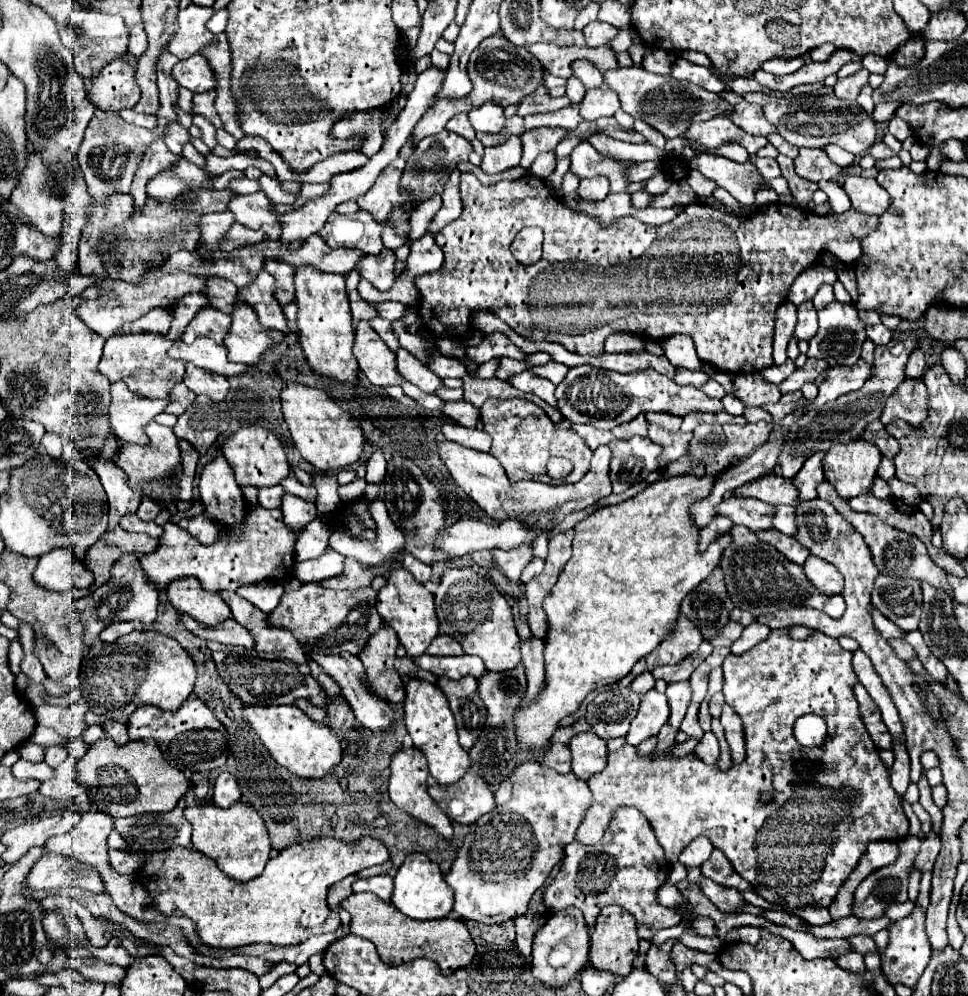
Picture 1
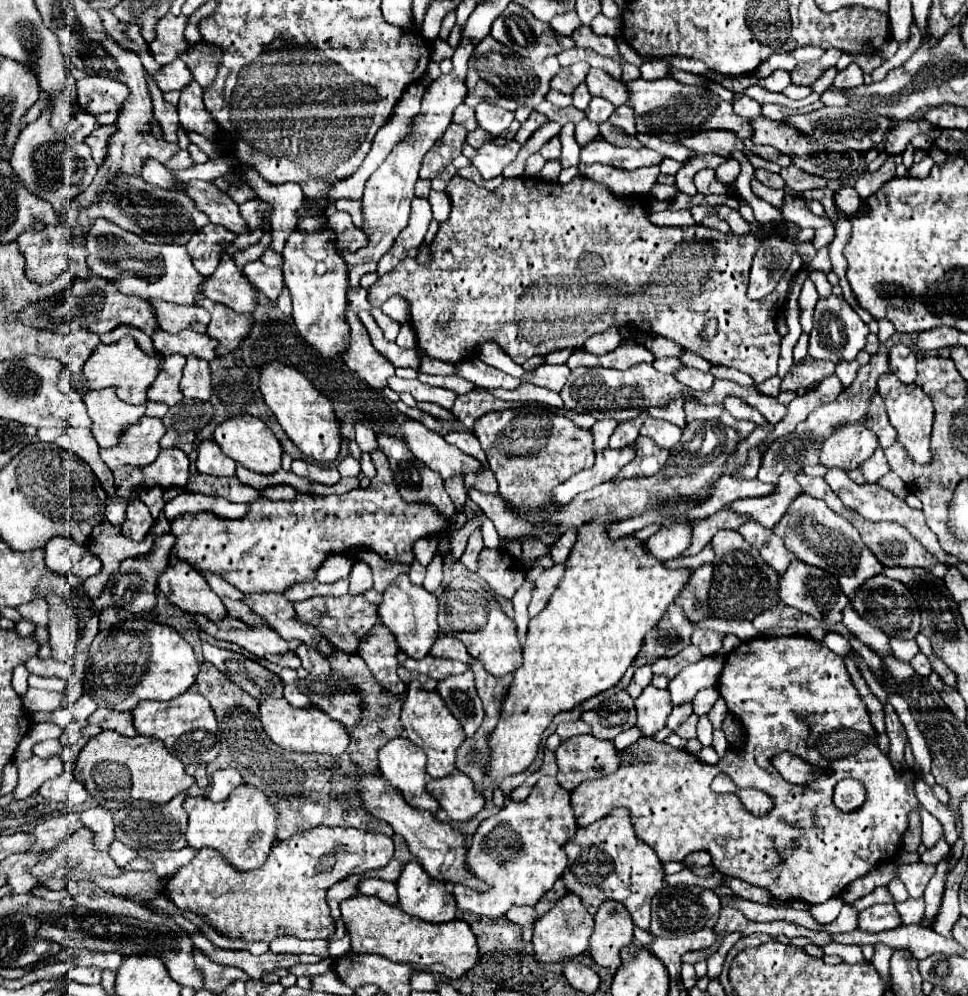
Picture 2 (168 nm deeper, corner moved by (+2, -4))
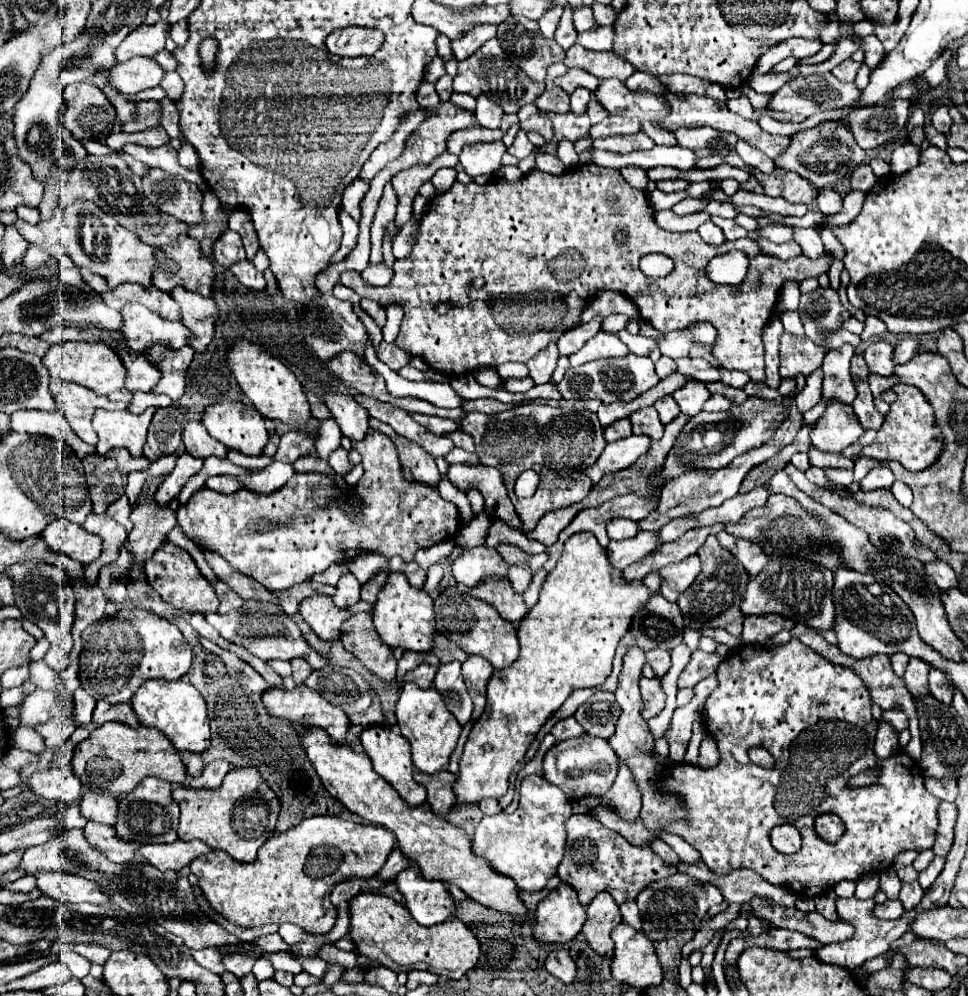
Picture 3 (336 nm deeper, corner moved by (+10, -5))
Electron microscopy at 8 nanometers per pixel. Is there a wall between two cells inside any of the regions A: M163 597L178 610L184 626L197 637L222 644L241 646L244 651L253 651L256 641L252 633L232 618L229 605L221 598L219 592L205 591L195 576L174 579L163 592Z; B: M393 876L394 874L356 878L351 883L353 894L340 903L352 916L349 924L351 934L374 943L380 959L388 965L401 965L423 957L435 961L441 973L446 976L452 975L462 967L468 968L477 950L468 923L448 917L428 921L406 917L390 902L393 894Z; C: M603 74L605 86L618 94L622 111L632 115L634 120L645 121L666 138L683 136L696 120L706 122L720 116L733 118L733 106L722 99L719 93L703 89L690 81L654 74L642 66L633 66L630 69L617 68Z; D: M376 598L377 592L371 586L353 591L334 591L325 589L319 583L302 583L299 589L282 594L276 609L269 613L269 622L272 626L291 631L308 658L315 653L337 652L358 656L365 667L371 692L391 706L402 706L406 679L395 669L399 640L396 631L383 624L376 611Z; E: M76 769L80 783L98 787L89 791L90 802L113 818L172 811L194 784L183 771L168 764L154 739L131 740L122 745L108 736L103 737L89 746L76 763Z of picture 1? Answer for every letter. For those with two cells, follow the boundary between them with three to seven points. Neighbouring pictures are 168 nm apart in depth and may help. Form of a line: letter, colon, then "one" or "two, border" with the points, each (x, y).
A: two, border (181, 614), (189, 614), (207, 626), (214, 626), (228, 617), (231, 618)
B: two, border (353, 892), (369, 891), (389, 901)
C: one
D: two, border (382, 623), (367, 639), (360, 652), (356, 655)
E: one

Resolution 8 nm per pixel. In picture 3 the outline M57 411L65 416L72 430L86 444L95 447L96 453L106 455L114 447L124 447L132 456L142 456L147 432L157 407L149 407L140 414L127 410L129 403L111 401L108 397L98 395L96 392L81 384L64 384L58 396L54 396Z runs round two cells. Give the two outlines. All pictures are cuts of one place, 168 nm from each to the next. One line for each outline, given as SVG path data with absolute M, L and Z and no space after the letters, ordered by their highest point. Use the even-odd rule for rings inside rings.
M64 384L64 388L58 396L54 396L54 400L57 411L65 416L75 434L92 447L98 443L98 435L92 426L94 411L97 408L119 411L129 406L127 402L111 401L81 384Z
M149 407L140 414L129 410L111 411L97 408L92 418L93 430L98 435L96 453L106 455L114 447L124 447L132 456L142 456L147 432L157 407Z

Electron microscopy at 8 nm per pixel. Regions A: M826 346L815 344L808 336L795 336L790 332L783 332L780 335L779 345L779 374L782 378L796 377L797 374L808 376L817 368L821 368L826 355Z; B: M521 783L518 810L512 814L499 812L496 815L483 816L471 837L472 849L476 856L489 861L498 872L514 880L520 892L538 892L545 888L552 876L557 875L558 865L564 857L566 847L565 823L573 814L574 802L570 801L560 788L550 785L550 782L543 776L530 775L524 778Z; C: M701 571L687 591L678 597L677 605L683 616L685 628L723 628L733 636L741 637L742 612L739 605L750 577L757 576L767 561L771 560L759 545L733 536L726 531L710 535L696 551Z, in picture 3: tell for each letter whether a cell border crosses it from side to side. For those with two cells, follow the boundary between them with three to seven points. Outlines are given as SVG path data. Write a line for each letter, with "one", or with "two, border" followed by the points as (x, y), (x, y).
A: one
B: one
C: two, border (716, 535), (717, 541), (750, 576)

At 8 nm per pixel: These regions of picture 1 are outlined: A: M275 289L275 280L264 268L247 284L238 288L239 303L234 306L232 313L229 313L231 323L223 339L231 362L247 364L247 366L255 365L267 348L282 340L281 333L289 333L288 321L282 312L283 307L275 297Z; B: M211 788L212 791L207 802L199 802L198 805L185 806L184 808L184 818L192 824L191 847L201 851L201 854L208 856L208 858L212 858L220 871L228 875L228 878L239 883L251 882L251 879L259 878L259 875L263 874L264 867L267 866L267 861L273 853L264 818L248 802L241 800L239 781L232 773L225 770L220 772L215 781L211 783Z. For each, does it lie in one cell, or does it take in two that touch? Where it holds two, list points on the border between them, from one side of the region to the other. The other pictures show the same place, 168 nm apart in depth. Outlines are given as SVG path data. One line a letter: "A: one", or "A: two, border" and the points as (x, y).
A: two, border (239, 302), (245, 302), (253, 309), (258, 322), (262, 326), (281, 332)
B: two, border (208, 800), (222, 808), (241, 800)

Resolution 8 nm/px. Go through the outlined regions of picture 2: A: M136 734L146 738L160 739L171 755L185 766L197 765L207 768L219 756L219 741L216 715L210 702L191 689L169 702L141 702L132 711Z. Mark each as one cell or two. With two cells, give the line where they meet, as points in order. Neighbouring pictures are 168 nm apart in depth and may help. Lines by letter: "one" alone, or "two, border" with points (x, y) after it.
A: one

